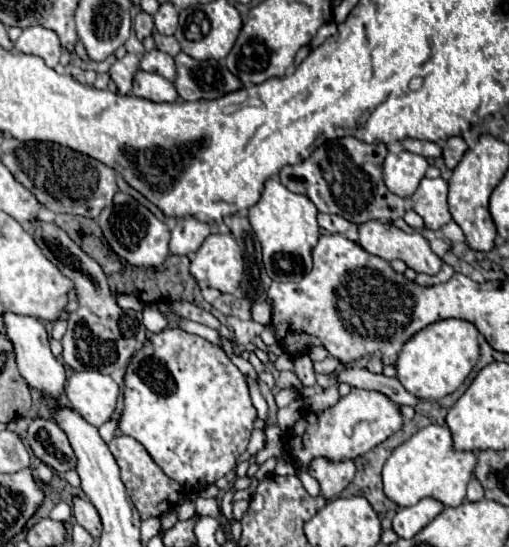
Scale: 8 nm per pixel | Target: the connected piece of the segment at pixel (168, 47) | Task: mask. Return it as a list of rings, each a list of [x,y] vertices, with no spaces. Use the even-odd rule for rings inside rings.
[[[155,33],[153,39],[155,39],[155,43],[157,43],[157,49],[163,51],[163,53],[167,53],[167,55],[171,55],[171,57],[175,57],[175,53],[181,51],[181,49],[179,49],[179,41],[175,41],[175,37],[163,37],[163,35]]]

